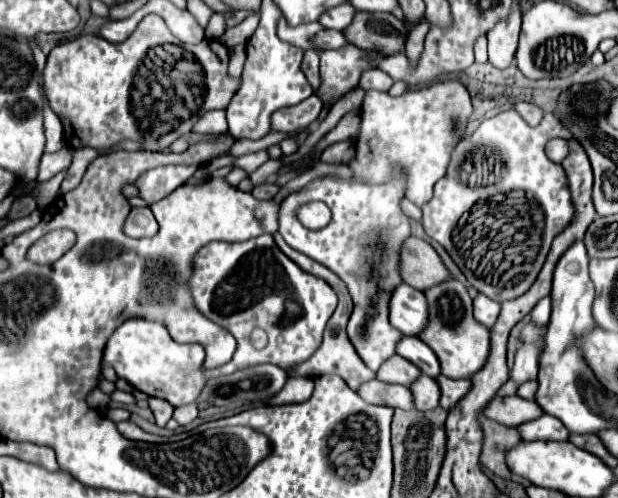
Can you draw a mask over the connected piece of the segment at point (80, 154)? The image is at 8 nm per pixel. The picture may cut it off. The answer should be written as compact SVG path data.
M84 147L72 149L72 164L70 164L68 176L66 176L66 178L70 178L70 186L76 188L76 186L80 184L84 172L86 172L86 168L88 168L88 164L90 164L92 160L96 160L96 156L102 156L100 150L96 150L96 148Z

